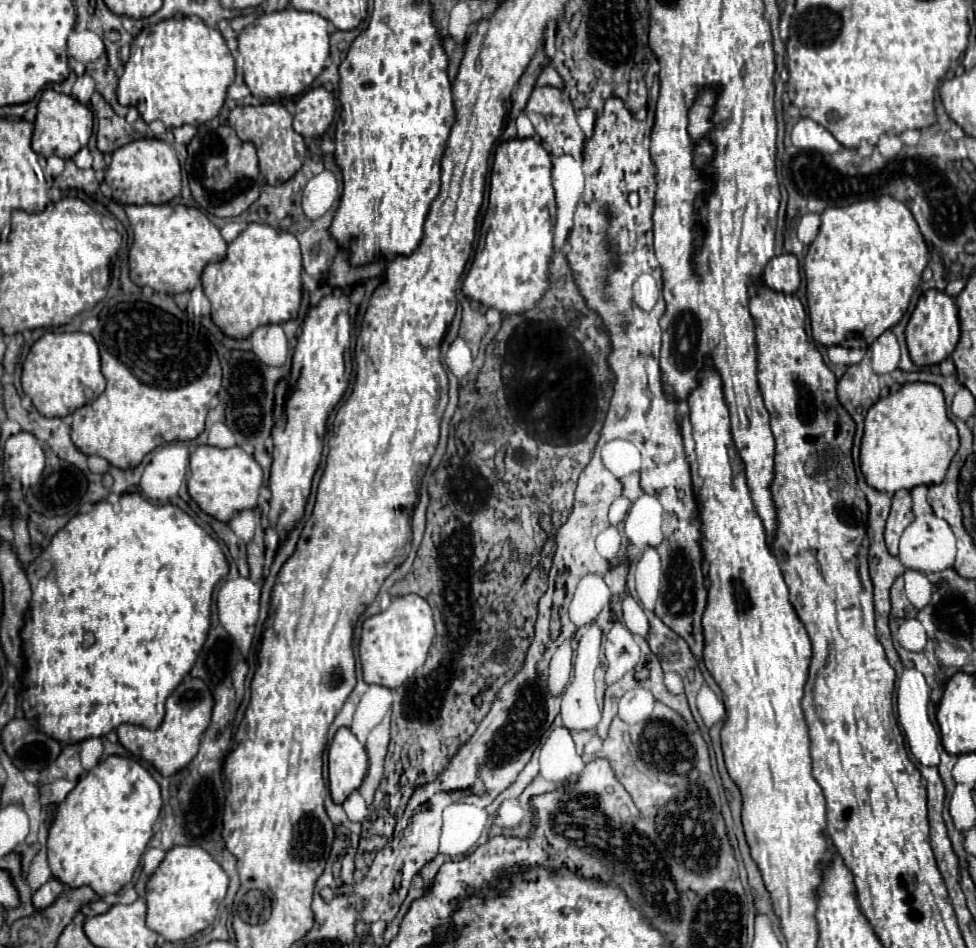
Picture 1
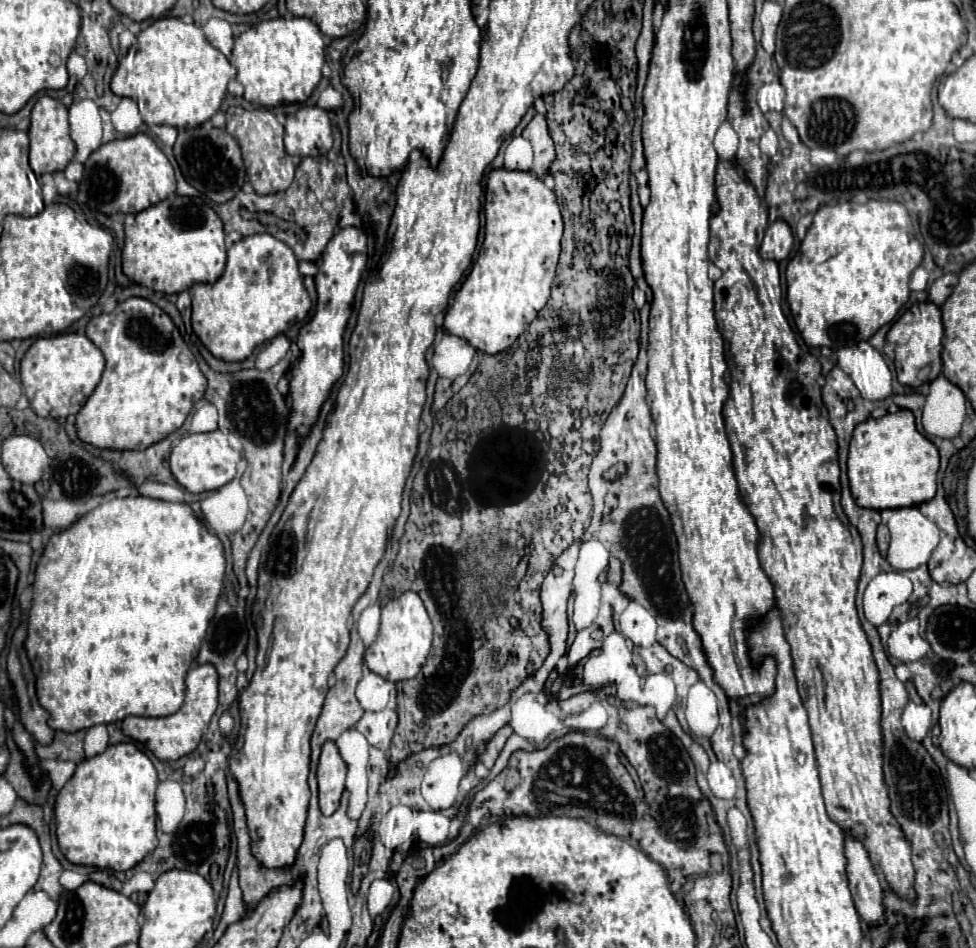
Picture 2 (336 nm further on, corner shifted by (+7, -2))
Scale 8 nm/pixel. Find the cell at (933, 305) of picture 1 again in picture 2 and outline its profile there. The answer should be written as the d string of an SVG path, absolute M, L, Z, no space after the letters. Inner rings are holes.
M930 301L916 303L904 315L892 325L892 329L886 335L888 343L894 343L894 367L896 367L896 377L902 385L906 387L920 387L922 383L930 383L936 379L942 371L942 337L944 337L944 327L942 327L942 313L940 307L936 307Z

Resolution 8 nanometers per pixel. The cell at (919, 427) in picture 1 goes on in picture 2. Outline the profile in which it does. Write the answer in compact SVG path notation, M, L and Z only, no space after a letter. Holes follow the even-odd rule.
M908 409L888 413L880 419L866 419L854 431L848 453L848 479L856 505L866 509L916 507L936 493L938 449L918 433L914 415Z

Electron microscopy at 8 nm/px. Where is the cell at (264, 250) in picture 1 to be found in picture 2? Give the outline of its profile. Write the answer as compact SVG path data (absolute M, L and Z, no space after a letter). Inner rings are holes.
M268 233L244 237L228 249L222 277L212 285L192 285L192 329L202 345L222 361L244 361L252 351L286 333L310 311L310 297L298 273L294 251Z

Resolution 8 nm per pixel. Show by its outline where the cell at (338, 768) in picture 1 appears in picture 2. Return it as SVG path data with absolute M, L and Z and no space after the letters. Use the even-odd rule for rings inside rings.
M326 741L322 745L322 755L318 763L318 799L320 799L320 811L324 815L332 815L338 805L346 783L346 763L342 761L338 747L334 741Z

